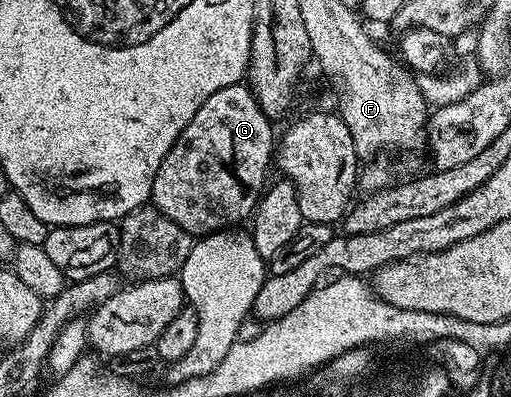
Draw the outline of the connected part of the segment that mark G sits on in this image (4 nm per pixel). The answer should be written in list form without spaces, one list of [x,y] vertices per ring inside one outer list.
[[[248,84],[215,91],[159,163],[152,204],[197,239],[248,222],[267,188],[265,172],[275,157],[275,133],[273,137],[269,125],[270,117],[261,110]]]

